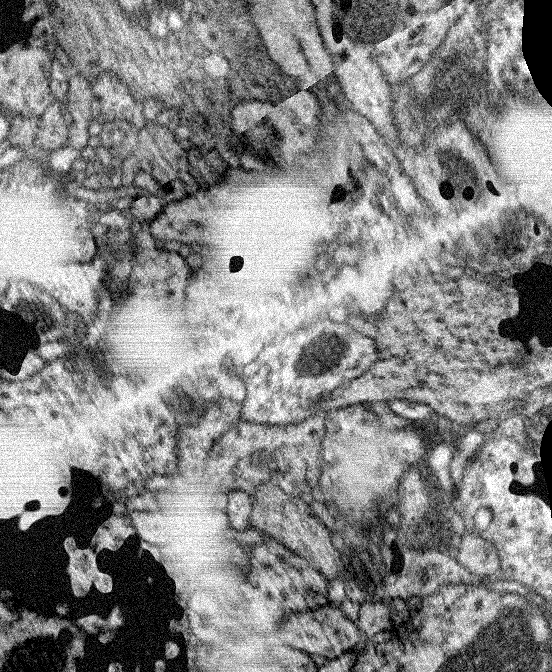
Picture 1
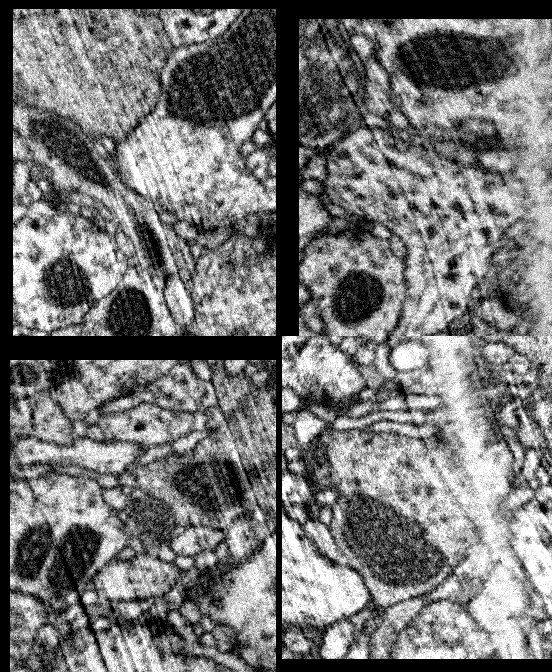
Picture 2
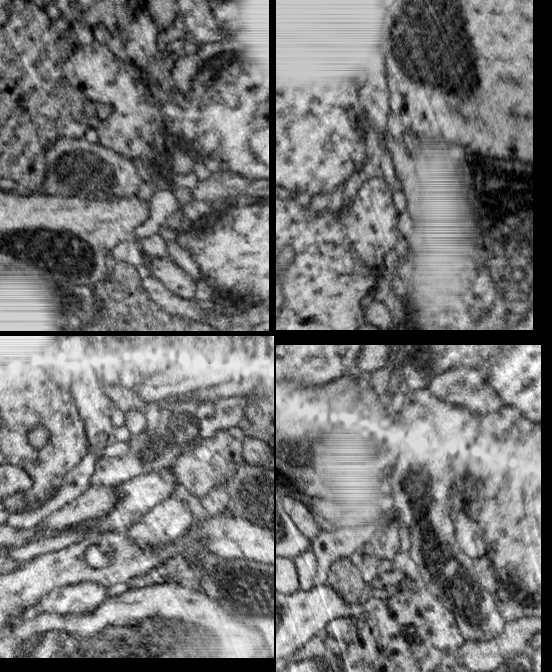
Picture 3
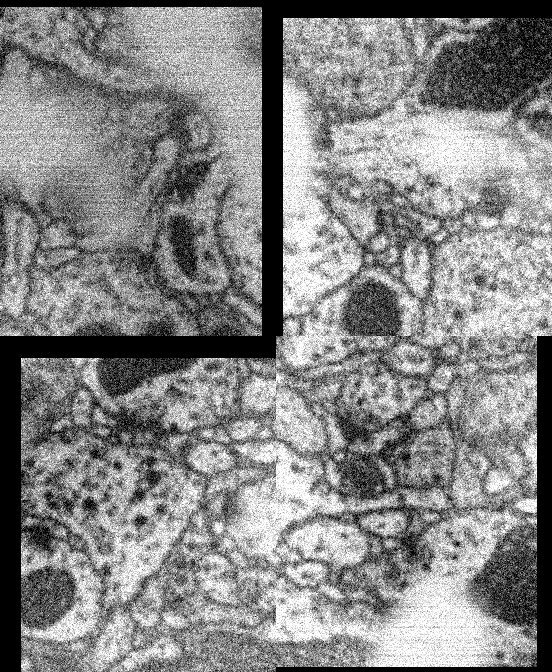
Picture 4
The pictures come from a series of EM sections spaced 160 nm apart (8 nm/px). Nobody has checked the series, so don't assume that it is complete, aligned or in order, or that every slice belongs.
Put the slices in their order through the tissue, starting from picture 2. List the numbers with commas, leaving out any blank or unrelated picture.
2, 4, 1, 3

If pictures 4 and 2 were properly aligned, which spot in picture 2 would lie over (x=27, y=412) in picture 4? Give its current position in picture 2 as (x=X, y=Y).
(x=321, y=113)

